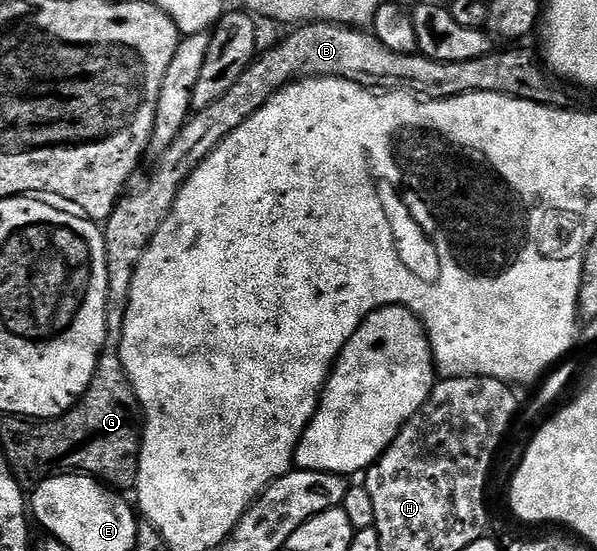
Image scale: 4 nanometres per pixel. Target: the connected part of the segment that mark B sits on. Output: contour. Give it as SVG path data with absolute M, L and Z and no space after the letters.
M304 23L299 26L296 32L289 33L287 40L273 45L268 52L260 51L245 70L245 74L241 74L241 78L237 78L235 85L225 93L225 98L217 98L217 102L213 102L213 106L198 109L187 117L187 125L183 127L181 134L177 134L177 138L173 138L172 144L166 150L158 153L156 160L159 161L156 162L155 169L135 189L132 187L130 191L120 196L113 214L102 225L103 241L105 242L105 270L107 271L107 309L105 310L103 348L111 348L111 352L119 352L133 274L137 270L143 252L149 246L153 234L157 232L161 222L167 219L177 194L183 189L183 183L193 174L193 170L197 170L197 166L201 166L201 162L205 162L205 158L209 158L209 154L213 154L215 147L229 133L242 126L250 116L257 114L257 110L261 106L265 106L265 102L272 100L275 93L286 88L288 84L294 84L296 80L306 80L313 76L339 76L342 80L357 82L363 88L405 92L424 100L448 100L470 92L488 92L489 94L505 94L509 98L518 100L532 100L538 104L550 104L553 108L568 107L566 92L568 89L554 75L545 71L544 65L537 59L536 53L534 56L533 53L526 52L523 46L504 48L507 48L504 52L492 50L481 54L481 58L465 58L465 62L437 62L418 51L397 54L397 50L389 50L389 46L383 45L371 30L341 24Z

